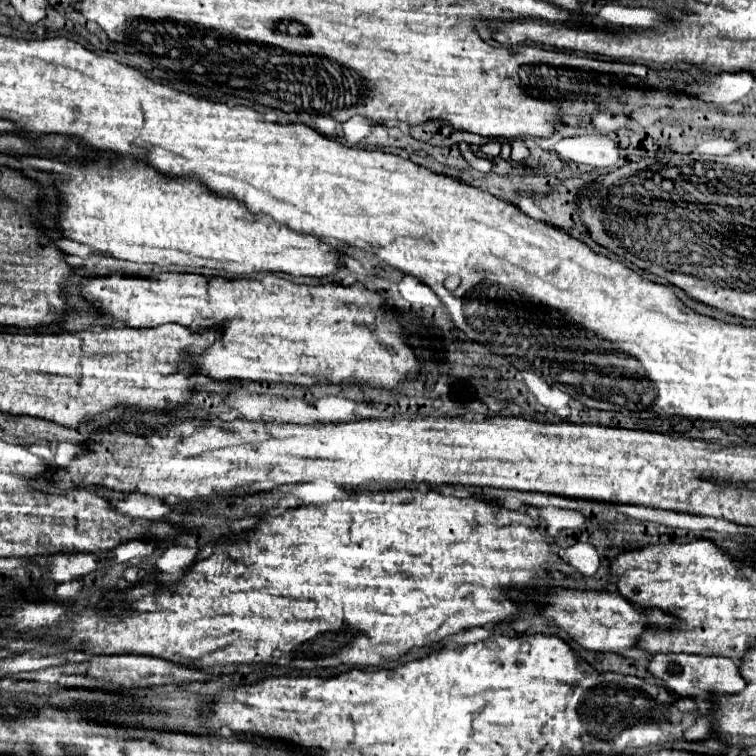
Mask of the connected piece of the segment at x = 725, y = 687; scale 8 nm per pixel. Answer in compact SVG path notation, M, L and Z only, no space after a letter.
M655 654L647 670L665 682L665 688L687 698L703 698L707 700L715 694L735 694L745 688L745 680L739 676L733 660L725 656L703 656L703 654Z

